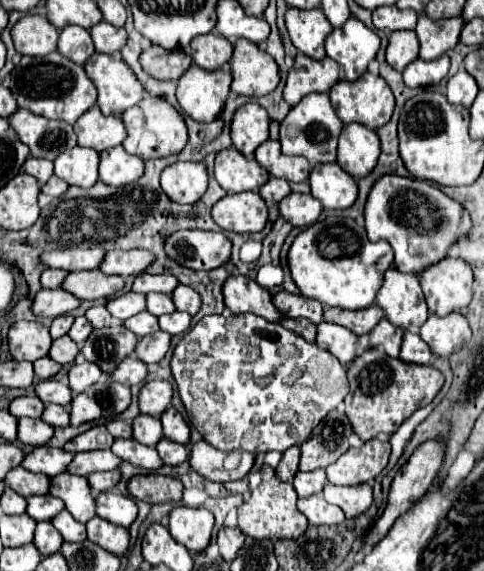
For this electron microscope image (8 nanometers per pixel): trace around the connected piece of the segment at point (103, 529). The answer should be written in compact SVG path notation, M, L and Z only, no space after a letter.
M92 517L90 523L86 523L88 529L88 539L96 545L100 545L102 549L114 553L114 555L122 555L128 549L128 529L120 527L120 525L112 525L110 521L104 521L102 517Z

